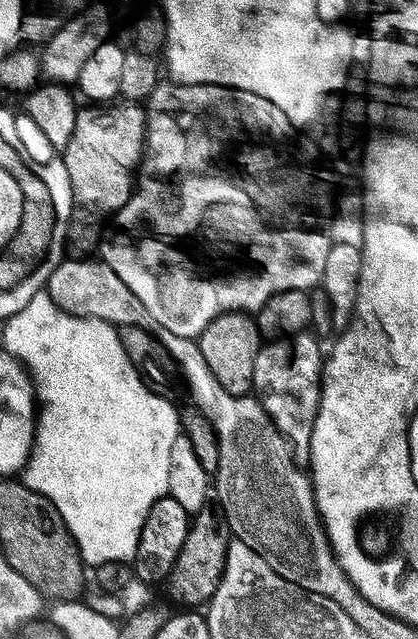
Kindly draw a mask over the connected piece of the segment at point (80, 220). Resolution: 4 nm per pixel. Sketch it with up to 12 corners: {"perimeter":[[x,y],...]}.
{"perimeter":[[143,104],[80,109],[62,150],[72,188],[65,249],[101,248],[132,198]]}

